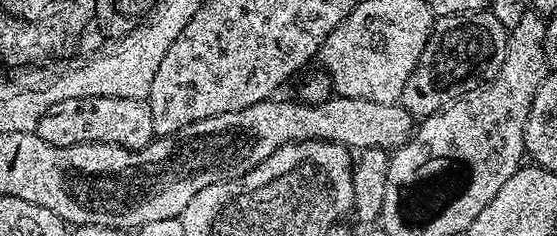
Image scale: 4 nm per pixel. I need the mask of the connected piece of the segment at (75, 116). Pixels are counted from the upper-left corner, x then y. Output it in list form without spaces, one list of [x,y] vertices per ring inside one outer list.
[[[103,95],[68,98],[54,104],[40,118],[38,135],[55,142],[85,144],[88,140],[107,140],[111,144],[123,143],[128,148],[143,148],[155,139],[154,114],[150,101],[137,96]]]

